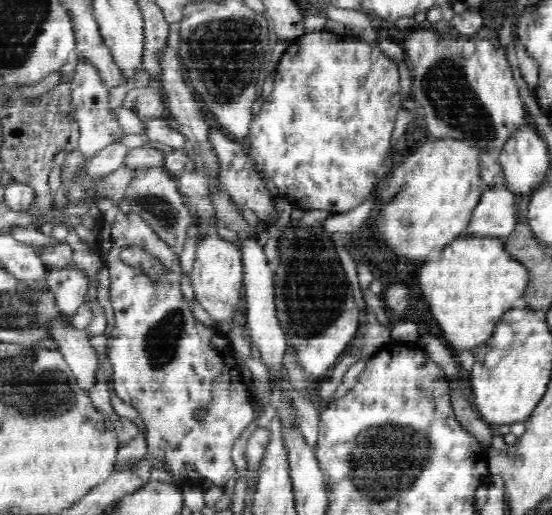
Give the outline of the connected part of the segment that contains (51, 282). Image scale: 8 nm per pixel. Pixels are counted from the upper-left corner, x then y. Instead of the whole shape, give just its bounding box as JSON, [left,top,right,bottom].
[46,268,89,316]

